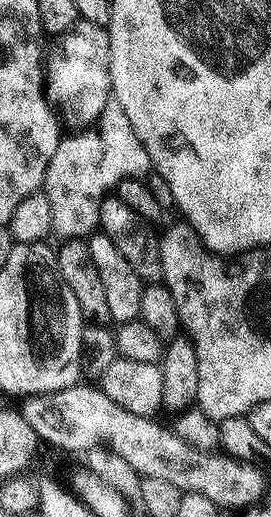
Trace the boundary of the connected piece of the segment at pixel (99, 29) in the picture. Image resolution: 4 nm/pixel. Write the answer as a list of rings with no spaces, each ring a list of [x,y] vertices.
[[[80,20],[71,31],[52,38],[51,44],[49,54],[43,57],[47,96],[57,116],[70,130],[88,129],[111,100],[109,30],[106,26]]]

